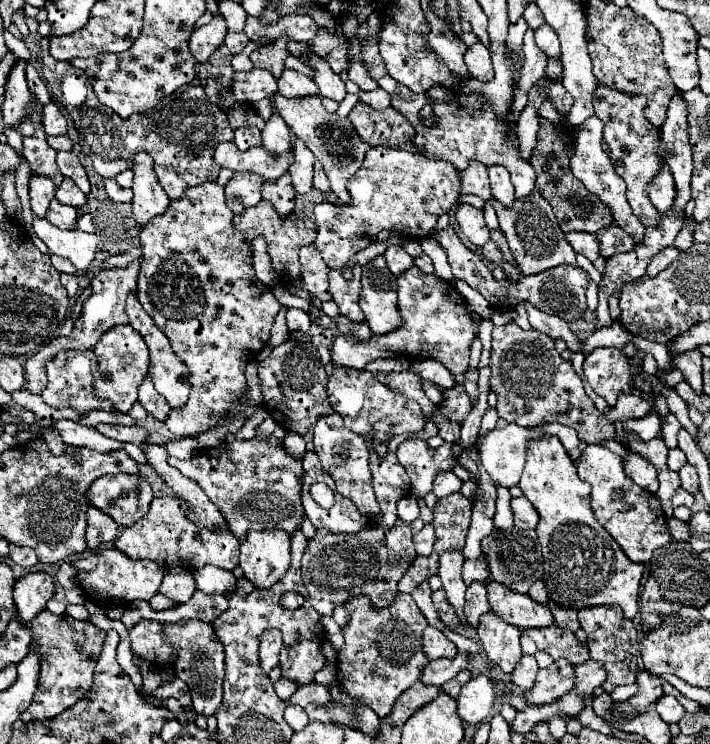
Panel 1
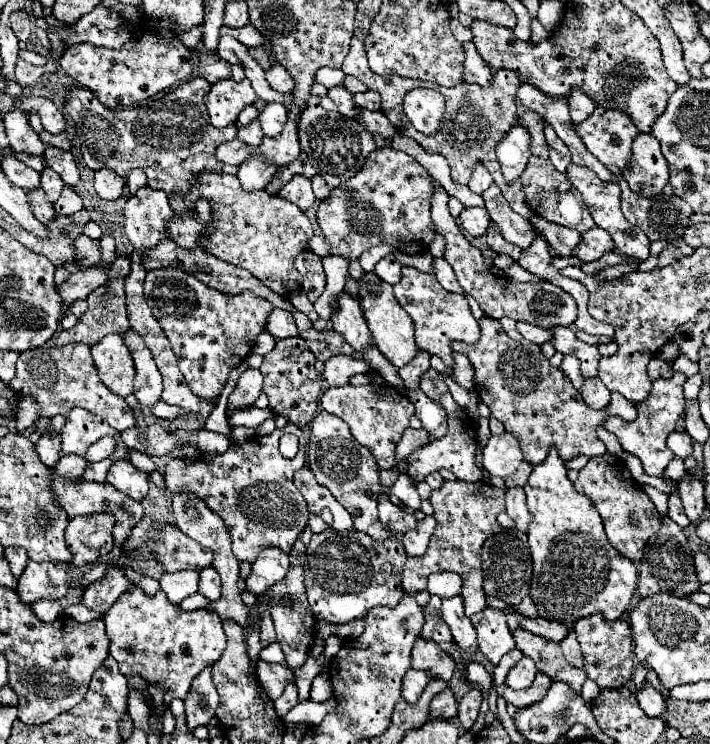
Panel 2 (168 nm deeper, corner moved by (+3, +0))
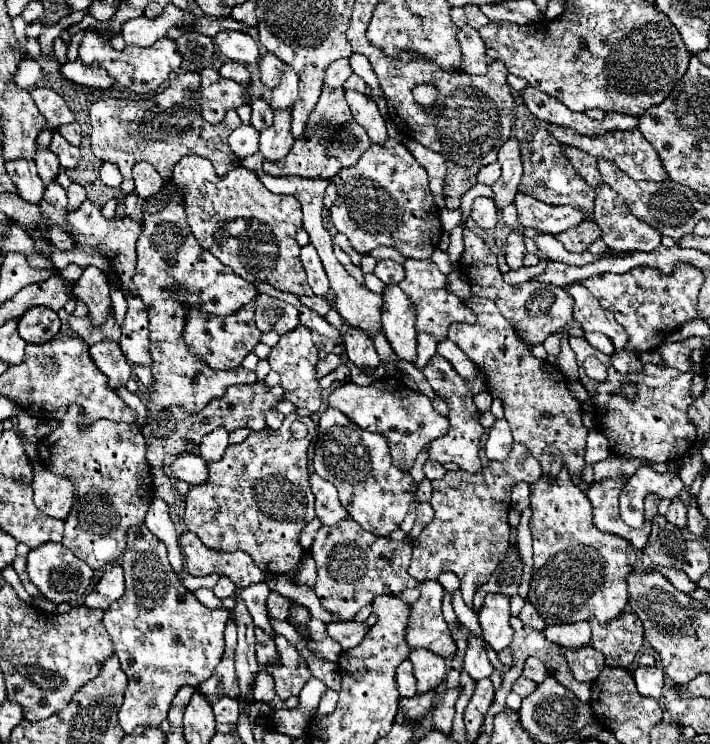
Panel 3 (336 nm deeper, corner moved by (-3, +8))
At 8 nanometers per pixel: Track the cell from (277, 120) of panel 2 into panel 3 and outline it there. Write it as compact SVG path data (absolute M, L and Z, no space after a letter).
M285 64L283 66L283 76L277 88L273 88L273 100L271 100L271 108L273 110L283 110L283 108L291 108L297 100L297 74L293 70L293 66Z

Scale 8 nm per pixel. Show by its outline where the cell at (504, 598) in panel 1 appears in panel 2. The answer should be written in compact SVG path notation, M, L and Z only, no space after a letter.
M511 606L505 612L511 614L513 618L517 618L517 622L519 622L519 626L523 630L529 630L533 634L539 634L539 636L549 638L549 640L555 640L555 642L561 642L563 636L565 636L565 632L569 632L569 626L565 626L561 622L553 622L553 620L547 620L547 618L541 618L541 616L527 618L527 616L523 616L521 612L517 612Z

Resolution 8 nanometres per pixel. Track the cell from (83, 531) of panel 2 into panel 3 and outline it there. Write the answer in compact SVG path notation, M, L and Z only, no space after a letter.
M71 404L69 410L65 412L65 416L61 418L59 428L53 430L51 434L47 434L45 438L41 438L41 440L37 442L37 452L39 452L41 464L43 464L45 468L49 468L51 472L61 474L61 476L67 476L69 480L71 480L71 476L77 476L75 482L73 482L73 486L75 486L75 504L73 504L73 508L71 508L71 512L69 512L69 516L67 516L67 520L65 520L63 546L69 548L79 560L87 562L93 570L101 570L101 568L109 566L111 562L115 562L115 560L123 554L123 550L125 550L125 546L127 546L127 530L129 530L131 526L143 524L145 514L147 514L147 510L149 510L149 504L151 504L151 500L153 500L153 494L151 494L151 492L153 492L153 476L151 476L151 468L149 468L147 460L145 460L145 440L143 440L141 430L139 430L137 424L119 424L119 422L109 422L109 420L97 420L97 422L93 422L87 430L79 430L79 428L77 428L77 416L79 416L79 412L81 412L79 404Z

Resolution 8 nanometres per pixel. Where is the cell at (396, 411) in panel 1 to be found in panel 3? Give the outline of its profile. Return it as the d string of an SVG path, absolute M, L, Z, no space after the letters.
M353 382L341 384L329 396L329 406L341 410L349 420L353 420L359 428L367 432L379 432L389 440L393 464L401 470L411 470L417 454L427 446L431 440L443 436L449 428L447 416L441 416L433 406L431 400L423 394L413 392L411 388L401 382L401 392L395 388L377 388L371 386L357 386Z

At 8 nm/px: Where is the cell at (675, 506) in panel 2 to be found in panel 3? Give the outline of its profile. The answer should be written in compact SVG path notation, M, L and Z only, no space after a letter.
M679 498L671 500L671 506L669 506L669 512L665 514L665 518L671 524L675 524L677 528L685 528L685 524L687 524L687 506Z

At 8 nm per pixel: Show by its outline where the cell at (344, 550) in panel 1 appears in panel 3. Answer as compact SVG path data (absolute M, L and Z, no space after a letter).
M345 518L335 526L321 526L311 550L317 564L315 594L321 606L339 622L351 622L377 594L397 596L405 588L419 586L407 572L411 562L411 542L371 536L351 518Z

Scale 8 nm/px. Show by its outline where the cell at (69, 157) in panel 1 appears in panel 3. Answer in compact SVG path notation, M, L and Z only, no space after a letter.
M53 132L53 142L51 142L51 152L59 158L59 164L63 168L75 168L79 162L79 148L71 146L59 132Z

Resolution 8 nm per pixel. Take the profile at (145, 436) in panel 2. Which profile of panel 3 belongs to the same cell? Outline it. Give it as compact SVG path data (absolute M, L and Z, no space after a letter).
M265 380L255 382L255 384L243 384L243 386L231 386L225 390L221 398L211 400L201 412L187 412L181 406L171 406L173 410L165 410L163 418L151 420L141 428L141 434L147 442L147 462L151 468L163 468L163 456L179 456L185 452L193 452L201 438L207 432L213 432L215 428L223 426L227 432L233 432L237 428L249 428L249 430L263 430L267 428L265 422L265 412L275 408L277 402L283 400L283 388L279 386L267 386Z

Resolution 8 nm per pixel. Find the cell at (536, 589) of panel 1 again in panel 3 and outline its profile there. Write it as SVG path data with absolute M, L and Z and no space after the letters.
M531 604L523 606L523 610L519 612L519 620L535 630L545 630L545 620L535 612L535 608L531 608Z

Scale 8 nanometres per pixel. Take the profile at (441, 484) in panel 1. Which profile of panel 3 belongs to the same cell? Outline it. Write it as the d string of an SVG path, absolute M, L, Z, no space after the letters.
M427 460L425 466L423 466L423 472L425 472L425 476L429 480L439 480L445 474L445 468L439 462L435 462L435 460Z

